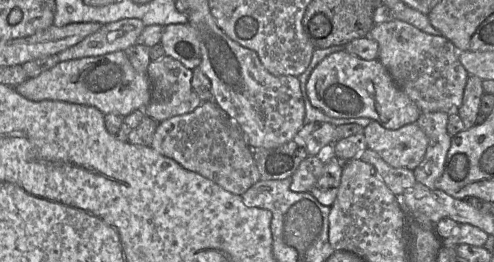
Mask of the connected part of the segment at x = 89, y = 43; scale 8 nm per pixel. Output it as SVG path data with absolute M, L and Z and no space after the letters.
M137 18L121 19L103 24L98 31L56 56L61 61L68 61L125 51L138 43L144 27L144 23Z

